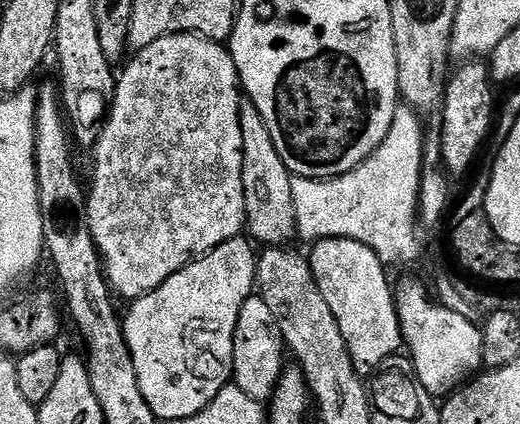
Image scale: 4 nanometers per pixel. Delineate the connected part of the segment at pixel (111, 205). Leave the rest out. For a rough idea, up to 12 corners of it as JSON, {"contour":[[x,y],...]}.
{"contour":[[186,33],[120,72],[85,219],[125,301],[246,230],[243,92]]}

